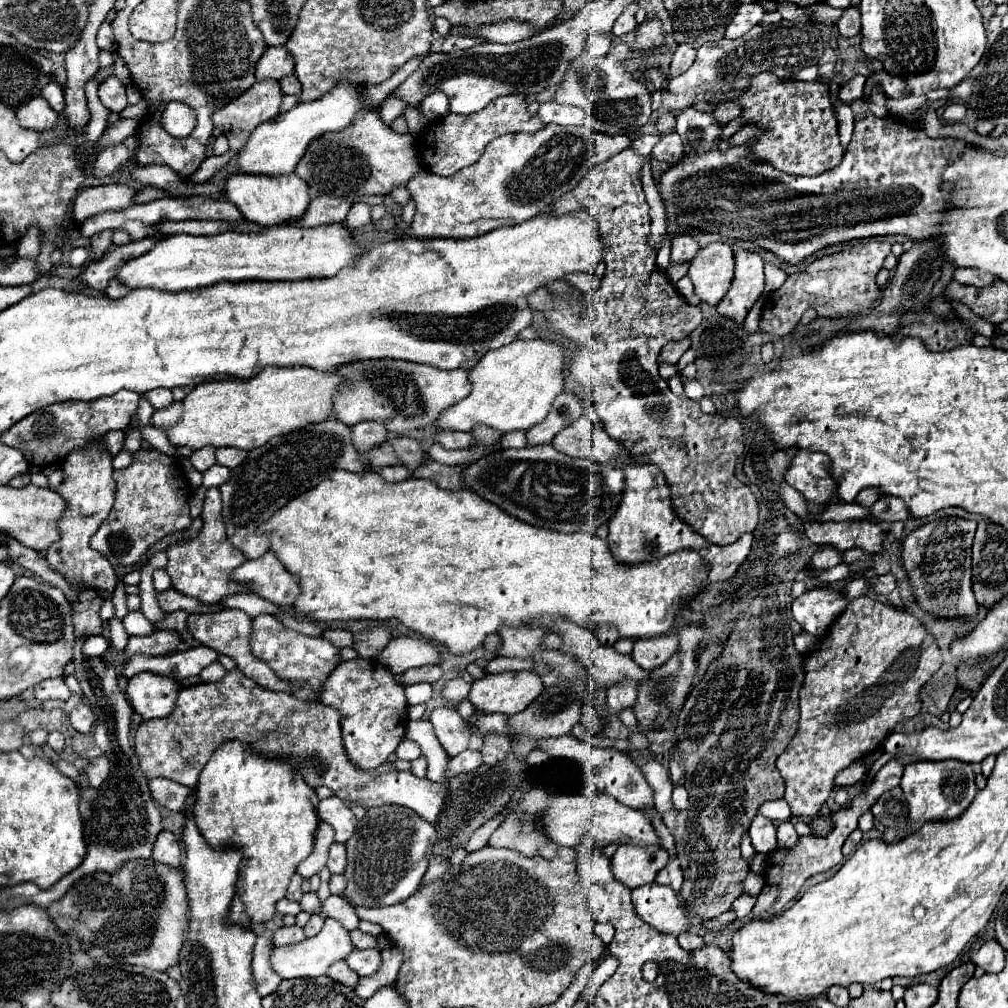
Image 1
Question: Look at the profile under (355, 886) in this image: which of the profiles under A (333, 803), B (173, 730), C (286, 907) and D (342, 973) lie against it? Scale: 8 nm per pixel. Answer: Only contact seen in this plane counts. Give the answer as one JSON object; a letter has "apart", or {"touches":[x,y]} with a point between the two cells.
{"A":{"touches":[353,832]},"B":{"touches":[408,808]},"C":"apart","D":"apart"}

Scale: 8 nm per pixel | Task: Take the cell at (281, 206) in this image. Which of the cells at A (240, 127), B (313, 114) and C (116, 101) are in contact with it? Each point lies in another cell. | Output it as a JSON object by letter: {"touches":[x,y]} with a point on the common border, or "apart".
{"A":"apart","B":{"touches":[265,174]},"C":"apart"}

